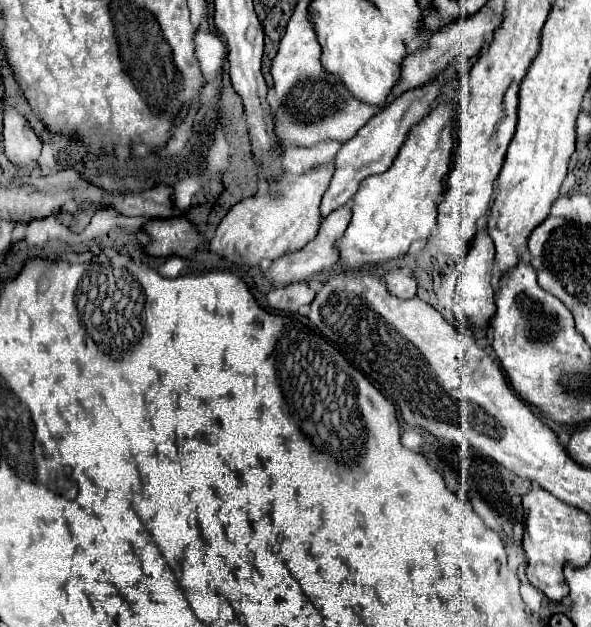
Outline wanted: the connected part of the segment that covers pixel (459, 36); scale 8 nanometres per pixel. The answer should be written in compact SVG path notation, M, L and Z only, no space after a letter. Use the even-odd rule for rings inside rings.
M482 8L476 16L470 16L466 20L456 20L456 22L448 24L446 28L442 28L440 32L432 34L432 38L428 40L428 46L404 56L402 68L400 68L400 80L392 88L386 104L390 104L396 96L400 96L402 92L406 92L410 88L422 86L428 78L432 78L432 74L436 74L436 70L444 70L444 66L448 66L454 58L458 58L458 56L462 56L462 58L476 56L480 52L480 48L492 40L492 32L494 32L496 26L500 26L500 18L502 16L496 14L494 10Z

